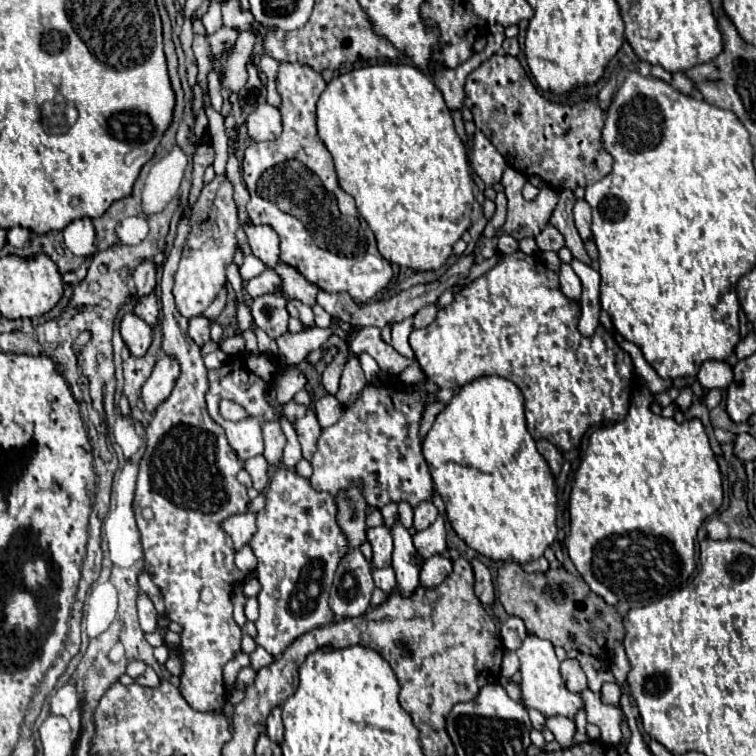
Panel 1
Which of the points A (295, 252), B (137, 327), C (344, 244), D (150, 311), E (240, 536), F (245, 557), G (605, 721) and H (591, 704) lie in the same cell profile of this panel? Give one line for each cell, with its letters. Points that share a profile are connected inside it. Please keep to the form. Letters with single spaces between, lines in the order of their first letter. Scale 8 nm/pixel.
A C
B
D
E
F
G H

